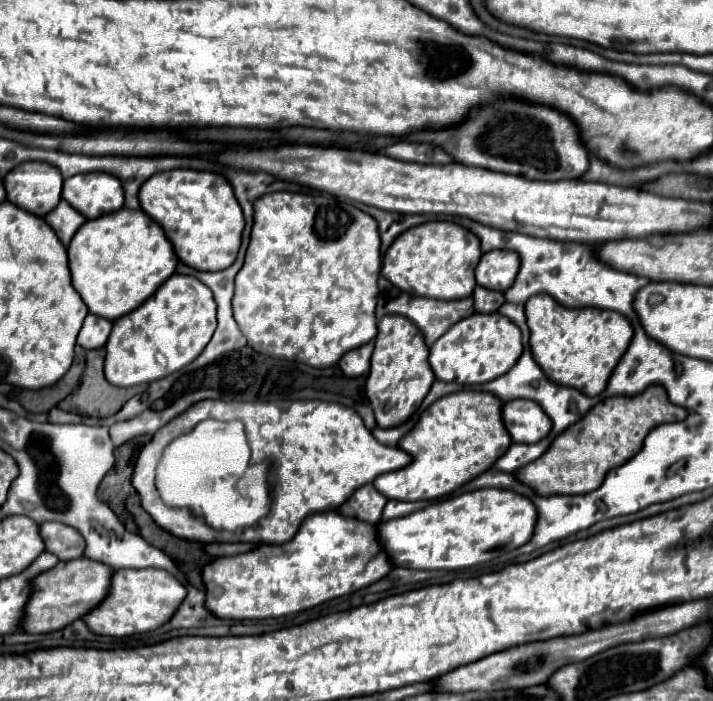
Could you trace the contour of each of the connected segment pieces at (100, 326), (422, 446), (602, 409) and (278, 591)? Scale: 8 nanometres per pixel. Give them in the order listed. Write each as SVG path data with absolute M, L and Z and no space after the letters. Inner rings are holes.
M87 315L79 337L77 337L77 345L83 349L99 349L107 343L107 337L111 333L111 321L97 317L97 315Z
M481 391L451 393L425 409L413 431L399 441L399 449L409 453L413 461L399 471L377 477L373 485L387 499L441 499L487 471L509 449L509 445L511 437L501 421L501 401L495 395Z
M653 385L635 397L607 397L601 403L597 403L585 417L581 417L573 427L557 435L551 447L545 451L545 455L521 467L515 473L515 477L541 497L557 493L589 493L603 483L605 475L611 469L621 467L635 453L641 451L643 439L653 427L661 423L683 421L685 415L687 411L683 407L673 405L667 399L665 389L659 385Z
M337 511L309 515L297 535L281 545L259 545L247 553L219 557L201 571L205 585L205 609L221 619L277 619L293 615L325 601L359 591L391 571L377 547L377 535L369 523L345 519Z

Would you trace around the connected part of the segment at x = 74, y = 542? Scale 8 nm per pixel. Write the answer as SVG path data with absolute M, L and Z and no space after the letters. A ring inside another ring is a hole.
M47 521L39 525L39 533L45 543L45 549L57 555L61 561L83 557L85 541L73 527L57 523L57 521Z

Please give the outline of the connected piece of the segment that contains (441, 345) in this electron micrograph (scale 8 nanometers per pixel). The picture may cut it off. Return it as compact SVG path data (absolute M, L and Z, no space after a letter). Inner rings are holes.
M475 313L455 323L429 349L429 363L439 381L477 385L505 375L521 357L521 331L501 313Z

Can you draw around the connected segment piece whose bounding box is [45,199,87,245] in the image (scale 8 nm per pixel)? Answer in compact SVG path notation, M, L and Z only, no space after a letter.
M65 199L59 201L59 205L45 215L45 221L53 227L57 237L61 239L63 245L69 245L71 237L77 233L77 229L87 221L77 209L73 209Z

